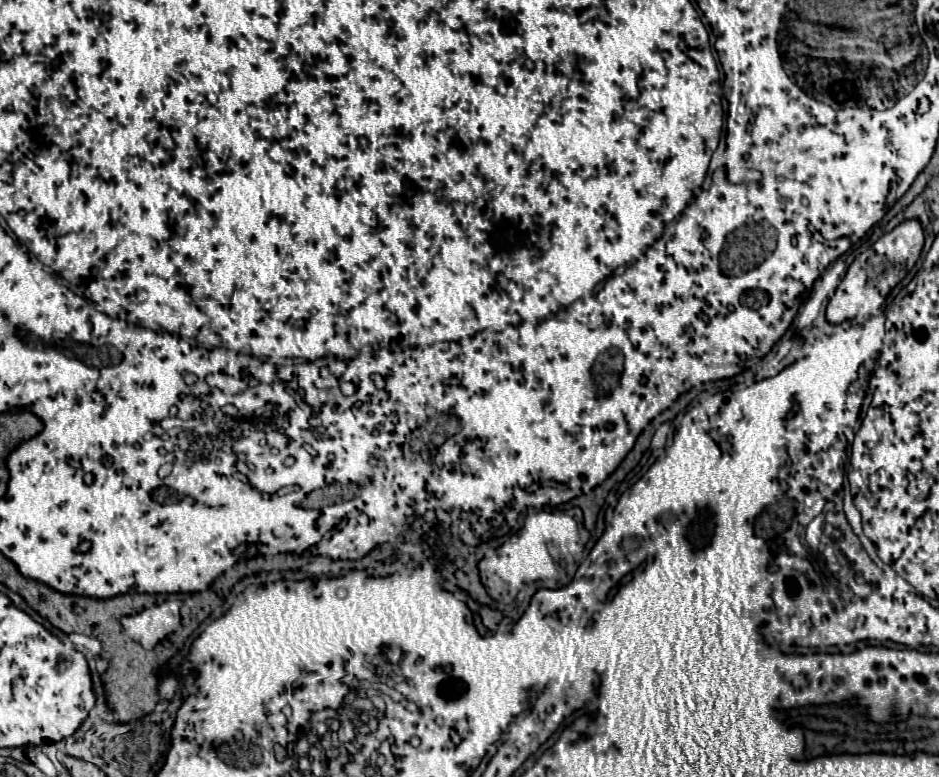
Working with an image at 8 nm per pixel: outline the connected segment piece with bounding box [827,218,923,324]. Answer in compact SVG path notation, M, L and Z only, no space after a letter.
M915 218L905 220L899 226L895 226L891 232L883 234L871 248L861 252L849 266L845 278L841 280L833 298L829 300L827 320L833 324L839 324L839 322L869 314L871 310L877 310L885 302L887 294L913 268L913 264L921 254L921 248L923 248L923 228Z

